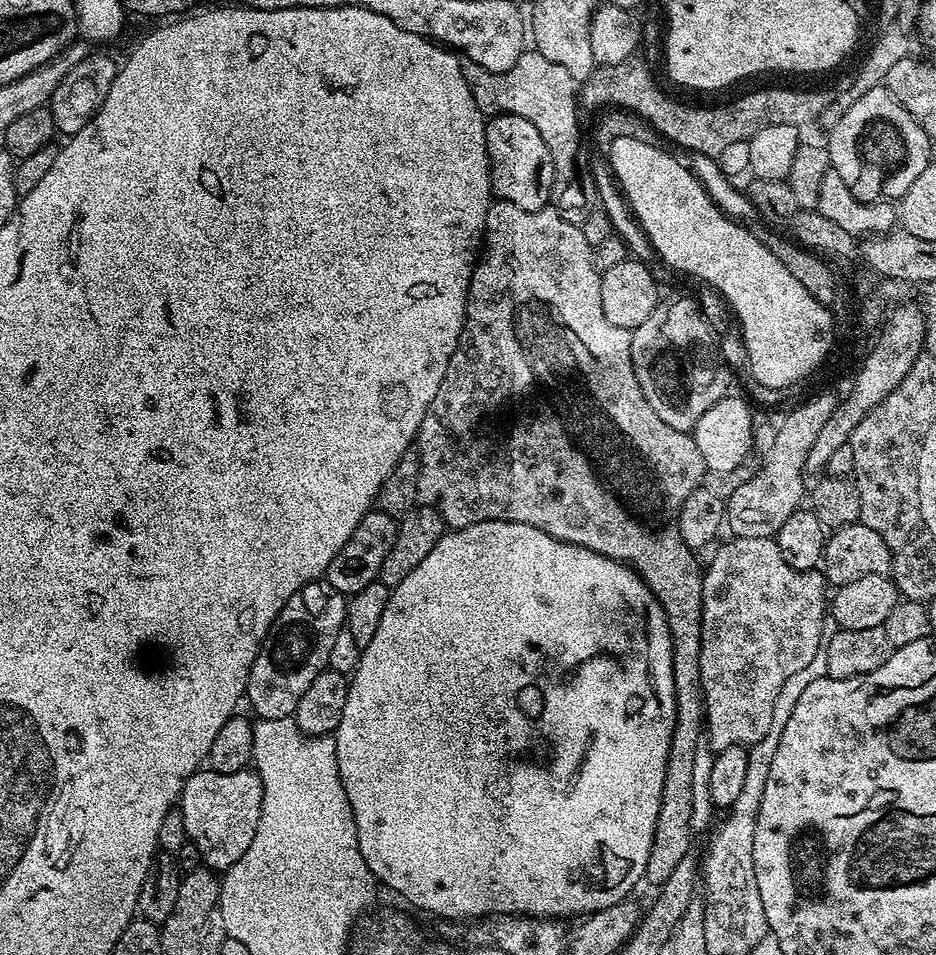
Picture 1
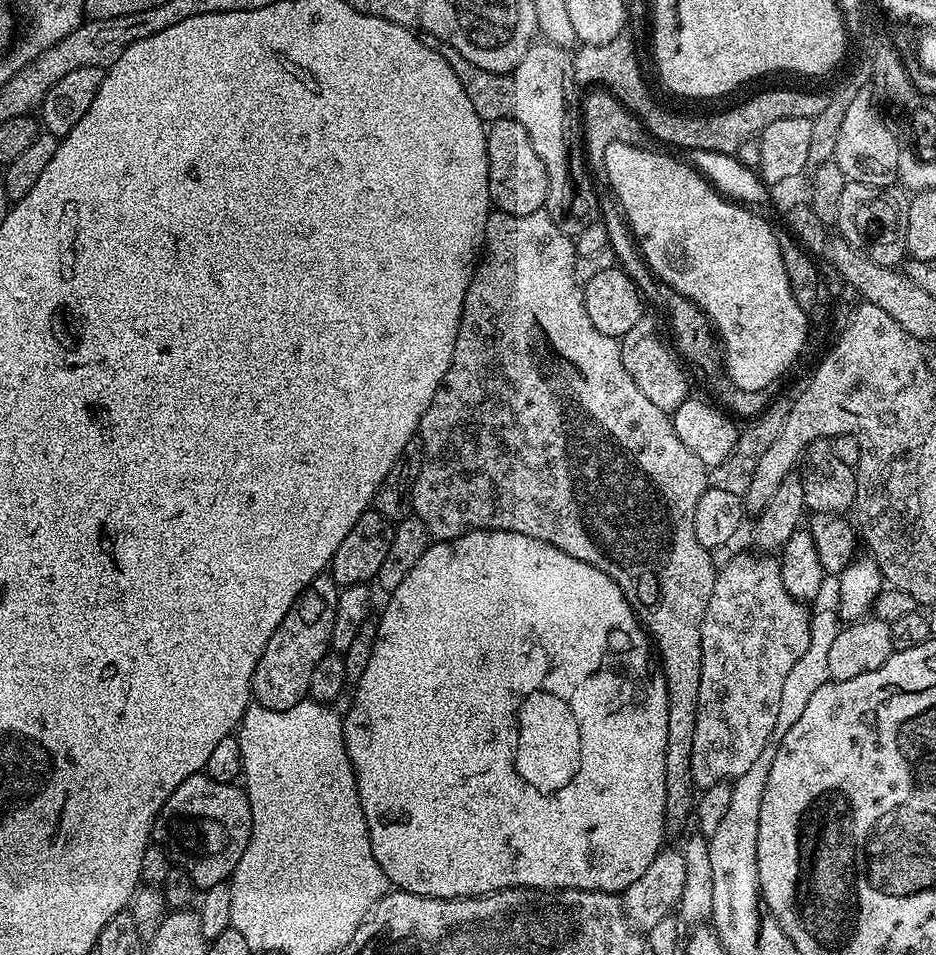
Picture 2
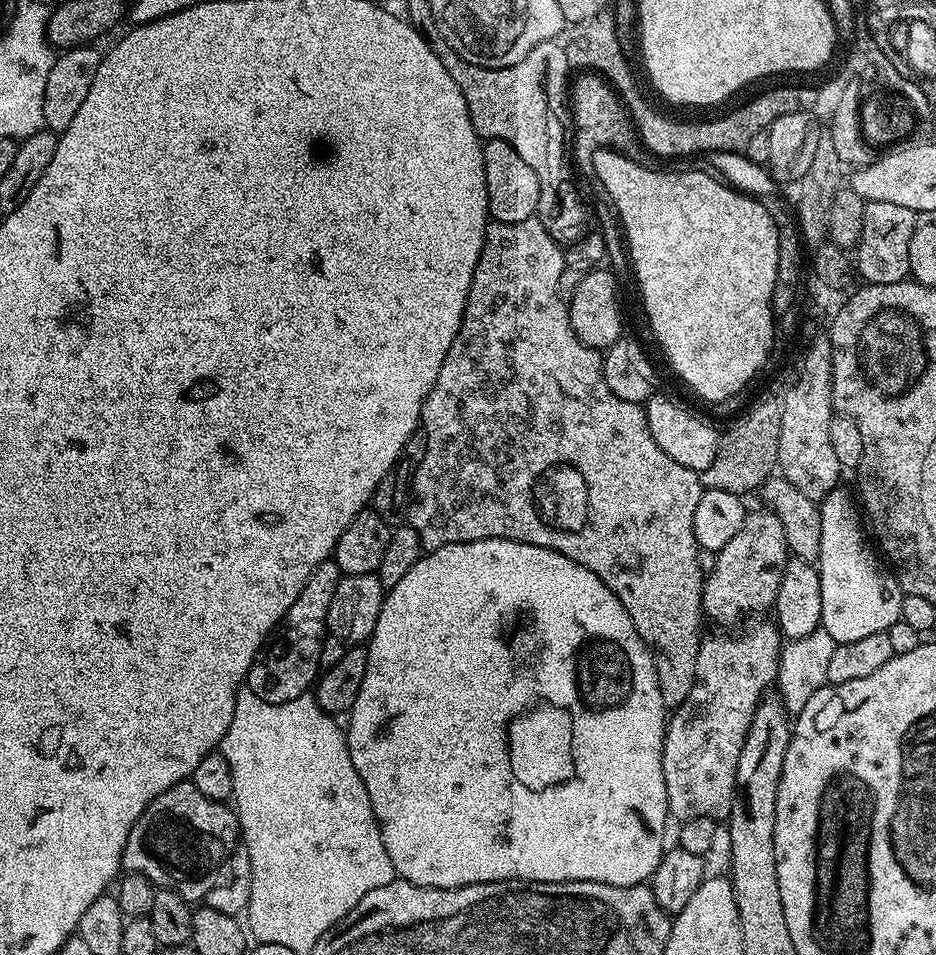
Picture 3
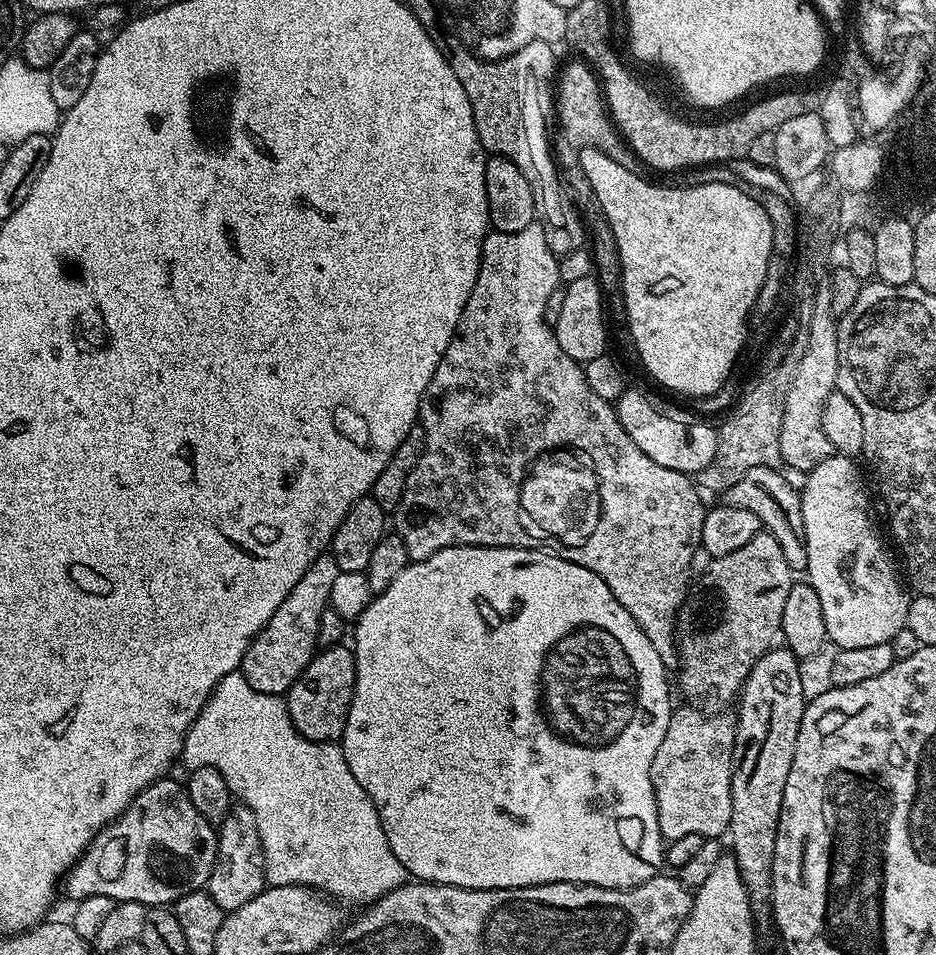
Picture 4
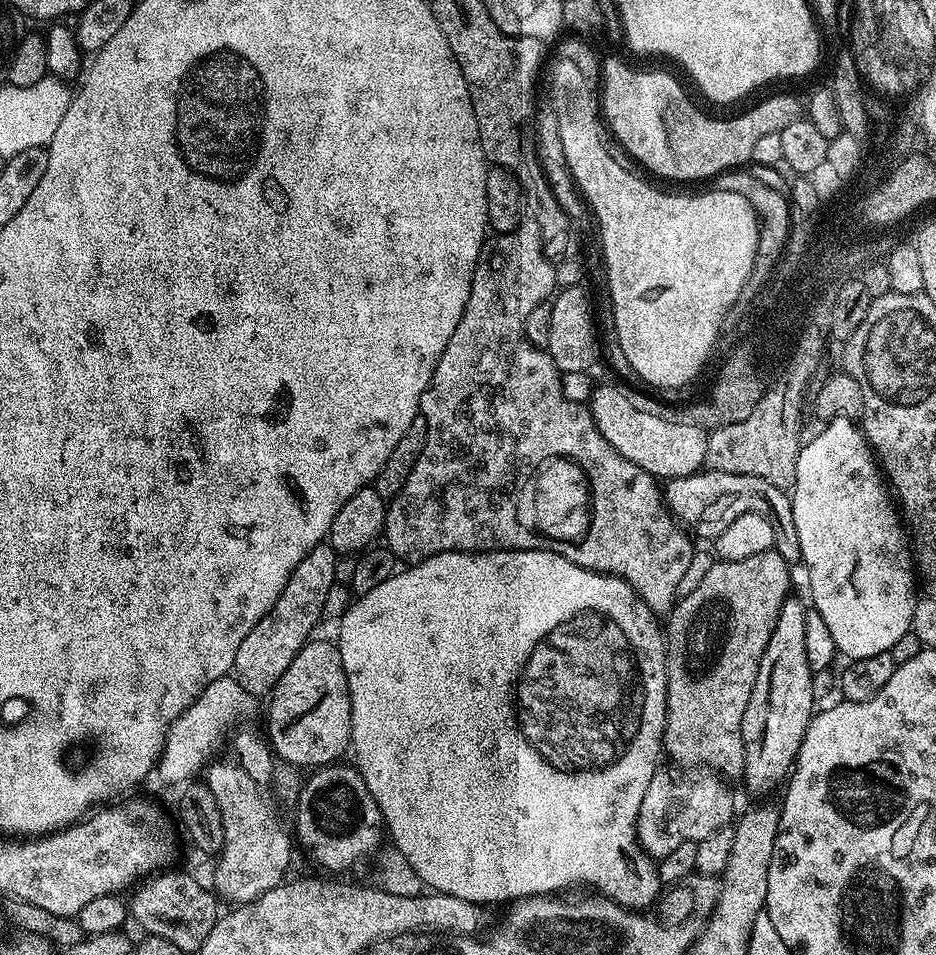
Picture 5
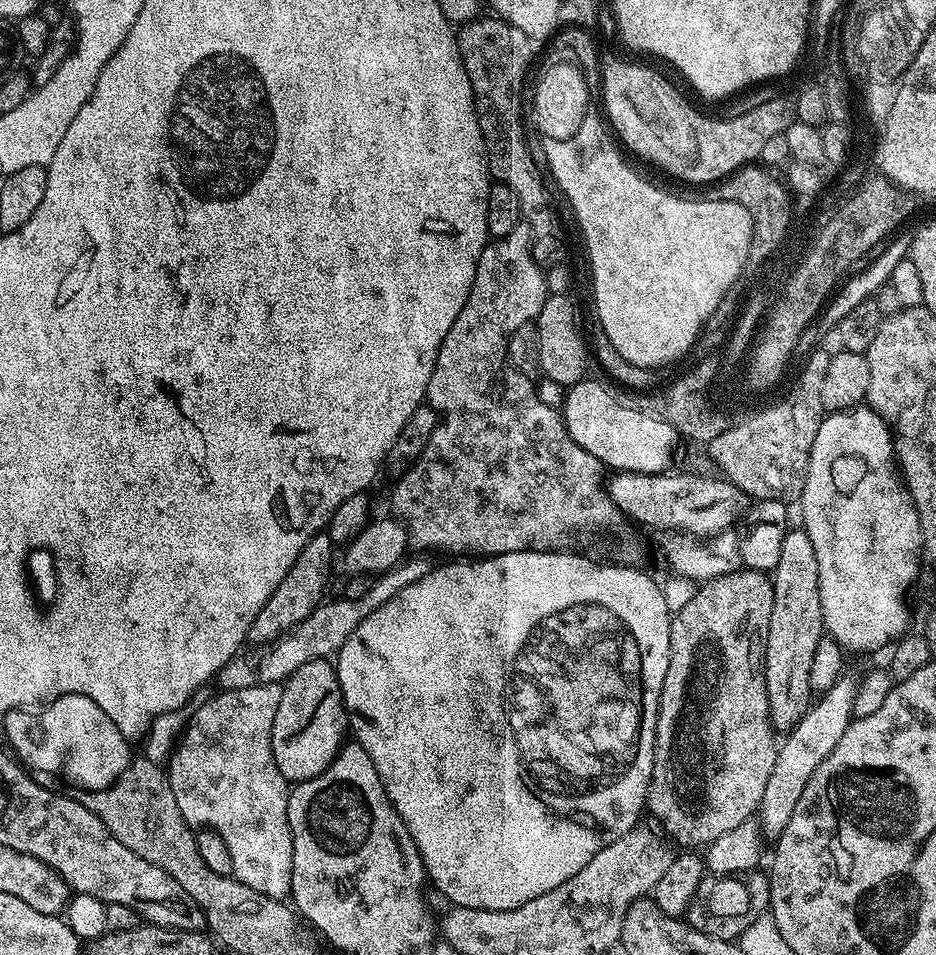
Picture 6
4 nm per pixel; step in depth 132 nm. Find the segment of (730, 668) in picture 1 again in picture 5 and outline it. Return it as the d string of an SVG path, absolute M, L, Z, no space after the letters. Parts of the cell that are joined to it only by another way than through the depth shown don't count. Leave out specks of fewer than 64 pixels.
M657 770L642 794L642 806L636 819L636 843L653 858L671 854L682 842L699 844L702 838L710 838L718 830L733 823L732 796L719 779L704 780L701 784L675 784L672 776Z

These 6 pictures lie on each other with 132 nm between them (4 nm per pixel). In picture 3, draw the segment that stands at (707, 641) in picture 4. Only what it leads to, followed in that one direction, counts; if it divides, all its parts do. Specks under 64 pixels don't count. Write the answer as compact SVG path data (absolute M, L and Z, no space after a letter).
M770 510L749 511L738 534L716 553L716 560L704 578L704 616L716 624L736 624L751 612L773 607L780 589L780 579L790 559L786 530Z

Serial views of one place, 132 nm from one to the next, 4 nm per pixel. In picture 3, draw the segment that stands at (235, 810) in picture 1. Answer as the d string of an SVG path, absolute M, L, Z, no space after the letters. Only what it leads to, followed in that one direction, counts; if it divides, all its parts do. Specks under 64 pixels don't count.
M191 779L170 786L134 822L124 847L122 868L125 873L142 874L157 889L169 888L189 902L203 901L214 886L222 862L237 851L240 821L223 800L211 800L201 794Z

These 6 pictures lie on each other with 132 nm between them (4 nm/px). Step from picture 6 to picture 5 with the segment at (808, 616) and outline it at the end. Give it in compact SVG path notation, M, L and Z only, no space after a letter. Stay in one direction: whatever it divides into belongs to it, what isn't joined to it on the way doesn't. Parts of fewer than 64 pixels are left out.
M789 598L784 601L778 614L778 622L774 626L774 634L770 634L770 642L766 642L766 650L762 654L762 662L758 666L758 678L754 682L754 690L750 694L750 702L746 706L746 714L742 720L742 738L744 739L744 774L742 783L752 792L772 792L787 781L796 762L796 755L802 746L802 738L814 715L814 699L812 697L813 671L810 662L806 662L806 614L809 609L802 601Z

